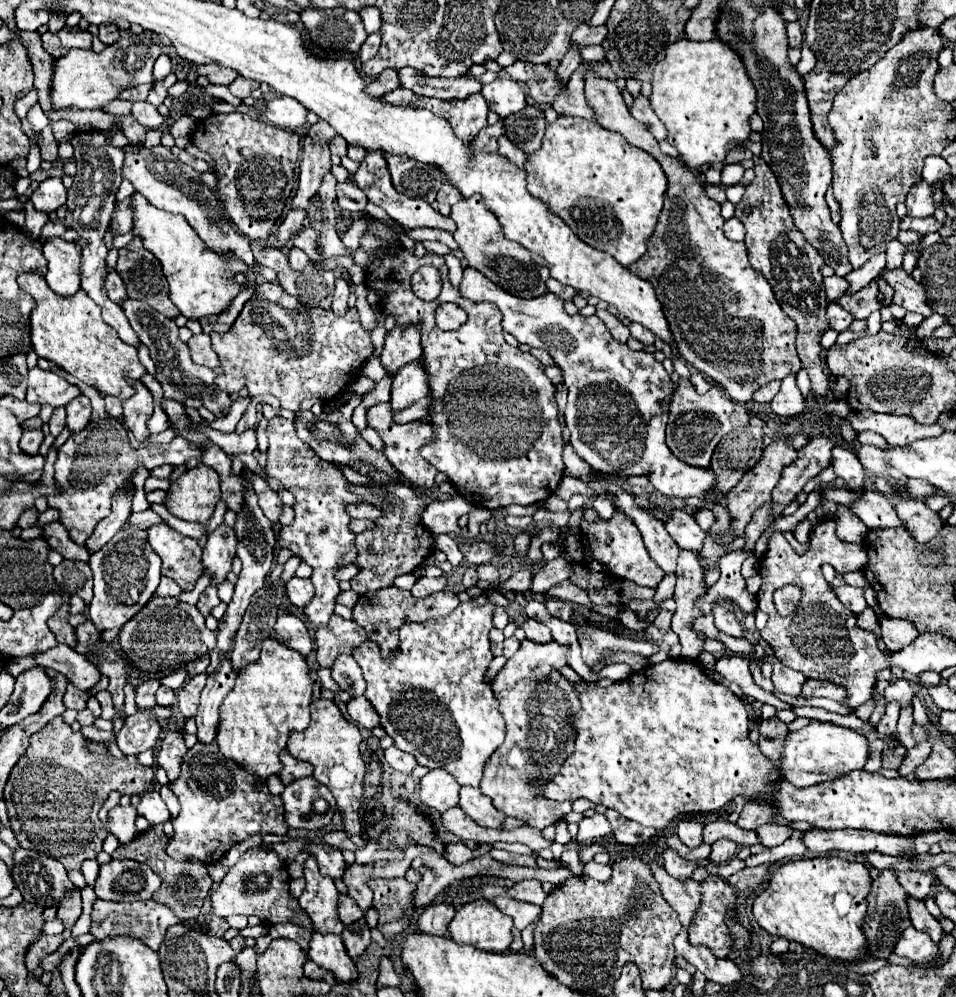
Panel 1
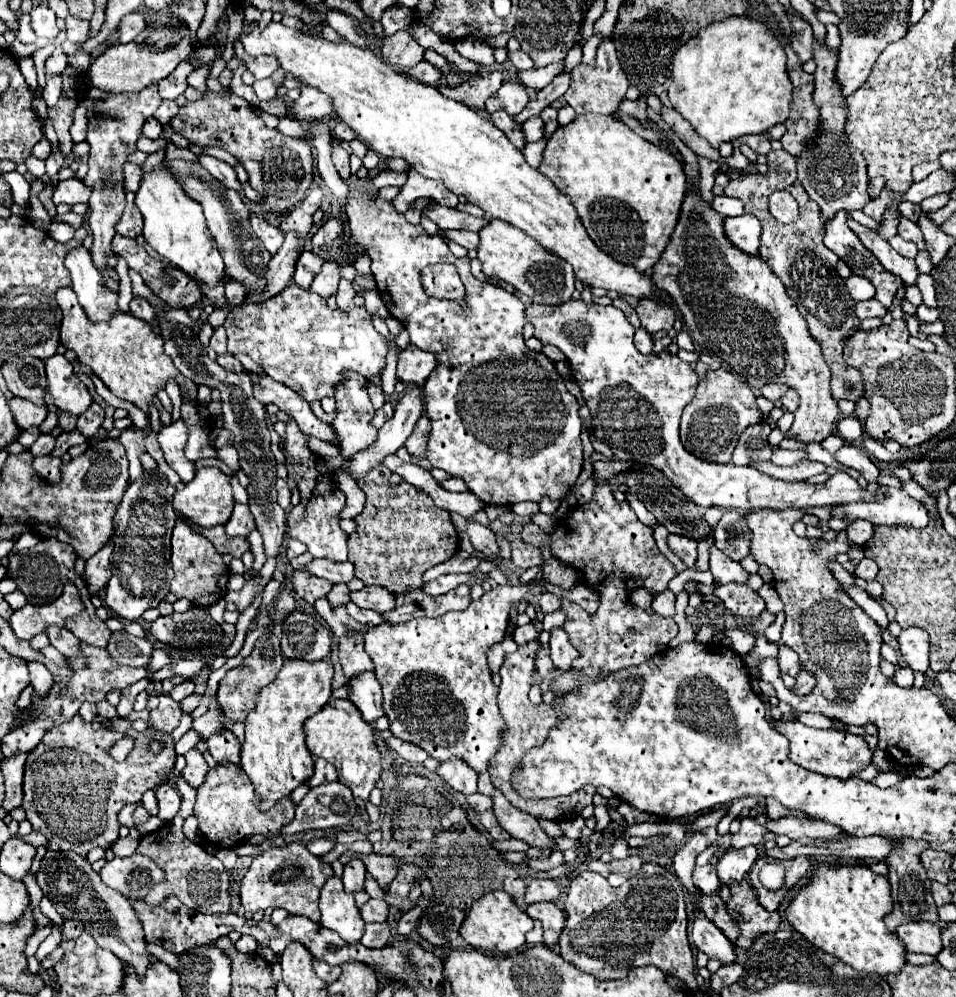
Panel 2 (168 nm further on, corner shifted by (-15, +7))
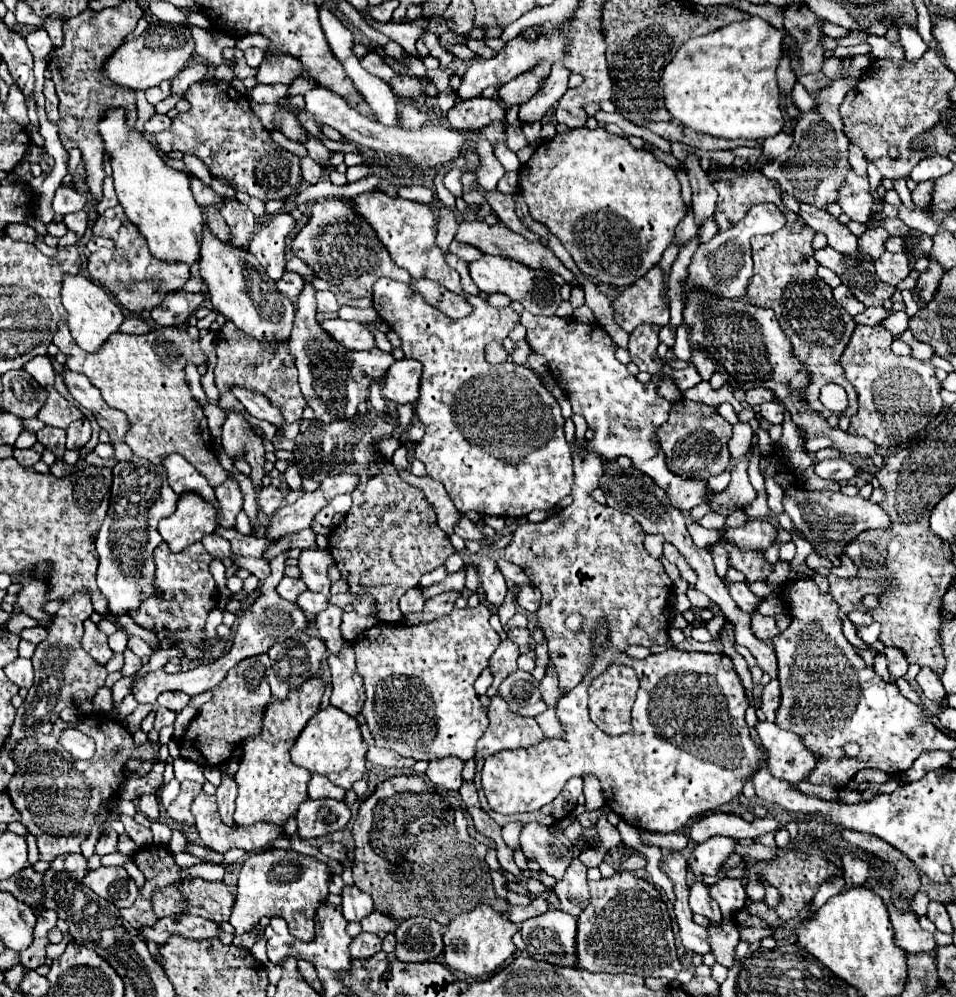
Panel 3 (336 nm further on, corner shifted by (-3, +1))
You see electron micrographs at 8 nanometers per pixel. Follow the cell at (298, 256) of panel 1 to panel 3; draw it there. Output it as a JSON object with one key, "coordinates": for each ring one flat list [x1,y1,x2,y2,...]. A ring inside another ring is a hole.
{"coordinates":[[285,273,279,281,277,281,277,289,287,295,289,299,297,299,299,293,303,291,303,279,299,273]]}

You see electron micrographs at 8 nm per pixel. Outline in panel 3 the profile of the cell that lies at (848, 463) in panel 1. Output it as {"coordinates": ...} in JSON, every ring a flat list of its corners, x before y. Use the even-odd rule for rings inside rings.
{"coordinates":[[837,457,837,459,825,459,825,461,819,461,815,465,815,473,821,477,821,479,833,479,833,481,849,481,855,477,855,469,849,461,845,461,843,457]]}

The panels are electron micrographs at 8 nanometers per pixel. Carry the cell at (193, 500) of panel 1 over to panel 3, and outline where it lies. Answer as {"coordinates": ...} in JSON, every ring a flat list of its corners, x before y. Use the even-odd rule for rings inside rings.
{"coordinates":[[183,493,177,511,159,521,159,533,173,553,201,541,217,527,217,511,197,493]]}

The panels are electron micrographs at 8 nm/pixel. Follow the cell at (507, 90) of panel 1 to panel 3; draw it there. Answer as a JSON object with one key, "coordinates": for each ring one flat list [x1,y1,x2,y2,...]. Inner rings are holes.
{"coordinates":[[485,97,459,101,455,107,447,111,449,125,457,131,479,129,495,119,501,119,503,115,505,115,505,107,497,99,485,99]]}

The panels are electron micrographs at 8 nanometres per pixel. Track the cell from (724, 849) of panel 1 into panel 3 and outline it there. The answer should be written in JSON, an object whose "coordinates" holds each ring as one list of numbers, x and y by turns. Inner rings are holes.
{"coordinates":[[723,877,719,883,715,883,711,889,709,889,709,895,713,901,717,901,721,913,725,917,731,917,733,911,739,911,745,907,745,887,741,885,741,881,737,879,727,879]]}

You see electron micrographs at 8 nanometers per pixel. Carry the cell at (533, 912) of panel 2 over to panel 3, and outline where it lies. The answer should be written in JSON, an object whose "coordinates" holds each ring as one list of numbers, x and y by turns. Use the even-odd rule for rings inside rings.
{"coordinates":[[559,909,521,923,521,935,527,945,527,953,537,961,563,967,577,967,575,931,577,919]]}

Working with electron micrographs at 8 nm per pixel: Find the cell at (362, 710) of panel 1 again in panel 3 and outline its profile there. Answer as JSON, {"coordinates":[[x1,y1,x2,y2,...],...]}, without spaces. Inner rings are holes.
{"coordinates":[[348,643,341,653,329,655,327,663,331,669,331,683,333,683,331,705,355,717,363,707,365,695,361,675,357,673,353,645]]}

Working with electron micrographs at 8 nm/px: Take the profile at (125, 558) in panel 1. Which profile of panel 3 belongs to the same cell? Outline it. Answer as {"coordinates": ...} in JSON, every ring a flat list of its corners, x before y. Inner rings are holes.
{"coordinates":[[133,455,129,461,119,461,113,467,111,503,97,535,97,583,101,593,109,599,111,617,139,607,145,597,153,595,153,551,163,541,157,531,157,523,161,517,175,511,177,499,179,495,169,487,163,465,153,465,151,461]]}

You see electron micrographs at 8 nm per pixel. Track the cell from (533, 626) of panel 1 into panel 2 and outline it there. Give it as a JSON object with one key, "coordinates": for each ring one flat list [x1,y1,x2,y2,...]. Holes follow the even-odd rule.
{"coordinates":[[563,627,551,629,549,647,551,647,551,659,557,665,555,675,561,675,563,671,567,671,571,667,571,663,579,657,579,651,571,645,571,641,569,641,569,637,567,637]]}

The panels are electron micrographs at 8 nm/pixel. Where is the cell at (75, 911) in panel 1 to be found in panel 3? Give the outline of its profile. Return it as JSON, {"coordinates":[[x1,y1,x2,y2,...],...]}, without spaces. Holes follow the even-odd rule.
{"coordinates":[[41,937,41,939,35,939,29,949,19,953,19,963,25,967,25,973,27,973,27,969,31,971,45,963,45,947,47,947,47,939]]}

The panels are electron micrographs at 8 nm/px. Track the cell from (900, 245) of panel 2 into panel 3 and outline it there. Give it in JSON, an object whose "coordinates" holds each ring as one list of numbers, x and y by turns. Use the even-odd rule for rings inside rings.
{"coordinates":[[885,251,875,261,877,275,891,287,897,287,899,281,903,281,909,275,909,259,905,253,889,253]]}

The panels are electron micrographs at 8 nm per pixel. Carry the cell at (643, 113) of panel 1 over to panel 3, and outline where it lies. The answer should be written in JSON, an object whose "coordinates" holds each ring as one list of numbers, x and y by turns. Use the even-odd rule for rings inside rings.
{"coordinates":[[687,155,687,159,683,161,687,165,687,175,691,181,691,209,695,215,695,223,697,227,703,227,703,223,713,217,715,213,715,203,717,203,717,191,713,189,713,185,709,183,707,173,699,167,699,157,697,155]]}

